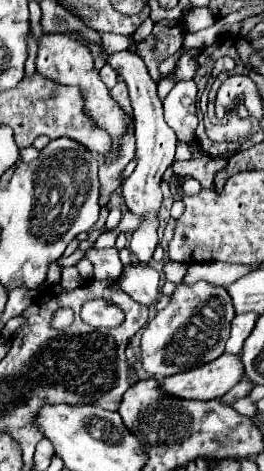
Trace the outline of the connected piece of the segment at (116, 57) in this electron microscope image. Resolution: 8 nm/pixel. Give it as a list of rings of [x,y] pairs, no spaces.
[[[123,50],[123,52],[113,52],[107,58],[107,64],[113,66],[129,86],[129,98],[131,98],[131,106],[133,106],[133,118],[135,118],[135,144],[137,144],[135,162],[137,162],[137,166],[135,166],[133,174],[123,182],[121,188],[123,188],[123,196],[125,196],[125,202],[127,202],[129,210],[133,214],[143,216],[141,226],[133,232],[129,248],[131,248],[131,252],[135,254],[135,258],[139,262],[147,264],[153,258],[153,252],[155,252],[155,248],[159,244],[159,238],[157,238],[157,226],[159,226],[157,212],[159,212],[159,206],[161,206],[161,200],[163,200],[159,184],[161,184],[163,172],[175,160],[177,136],[167,126],[167,122],[163,120],[161,100],[157,98],[157,82],[149,76],[143,58],[139,54],[135,54],[135,52],[131,52],[131,50]]]

